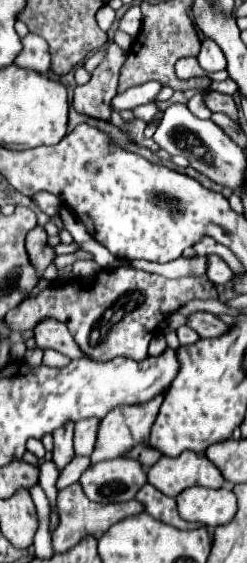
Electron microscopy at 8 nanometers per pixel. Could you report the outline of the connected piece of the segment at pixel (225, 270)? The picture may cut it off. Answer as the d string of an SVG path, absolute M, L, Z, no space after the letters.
M211 254L211 256L207 256L207 276L215 284L225 284L231 280L231 268L227 266L225 260Z

